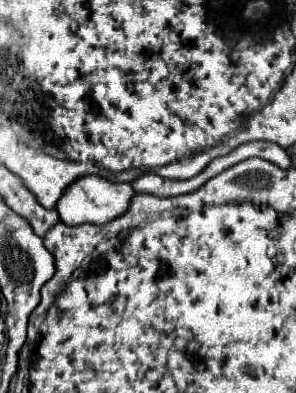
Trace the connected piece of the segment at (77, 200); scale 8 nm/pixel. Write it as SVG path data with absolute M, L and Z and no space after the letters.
M85 175L85 177L79 177L77 181L73 181L73 185L69 185L69 189L65 189L65 197L61 197L57 201L57 211L61 215L61 221L67 225L81 225L81 223L105 225L111 219L115 219L127 211L133 195L135 195L135 191L129 183L113 183L99 175Z

